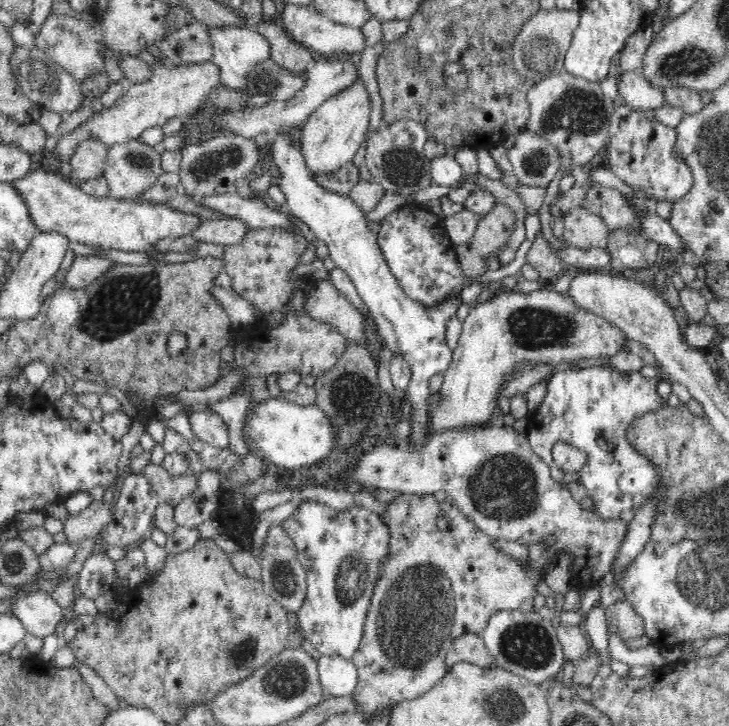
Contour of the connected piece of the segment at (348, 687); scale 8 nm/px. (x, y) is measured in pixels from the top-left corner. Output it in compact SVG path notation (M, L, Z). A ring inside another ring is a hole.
M321 655L317 661L320 684L326 689L327 697L353 694L357 685L358 673L351 659L339 656Z

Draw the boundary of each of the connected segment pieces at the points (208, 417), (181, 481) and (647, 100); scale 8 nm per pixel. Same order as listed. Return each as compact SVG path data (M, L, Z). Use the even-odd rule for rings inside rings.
M195 411L189 416L190 430L201 443L224 449L229 446L228 427L213 411Z
M146 464L143 477L159 494L160 500L175 506L185 496L188 496L198 484L199 475L192 472L174 476L164 467L156 464Z
M634 64L630 71L622 71L619 80L619 103L642 114L667 104L663 88L657 88L643 77L643 70Z

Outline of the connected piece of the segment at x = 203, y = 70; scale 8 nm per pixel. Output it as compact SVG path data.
M213 60L189 65L174 65L174 68L156 64L151 77L141 83L131 83L128 90L108 108L94 112L92 118L80 124L66 135L59 135L53 153L56 160L69 162L73 148L78 141L86 137L98 137L109 148L112 144L122 144L138 139L146 128L162 126L172 118L185 119L194 114L212 92L212 88L220 83L220 73Z

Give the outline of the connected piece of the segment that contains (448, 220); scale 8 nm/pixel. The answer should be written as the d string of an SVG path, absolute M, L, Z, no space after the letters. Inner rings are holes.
M460 203L460 208L456 208L452 216L444 218L444 230L456 247L463 247L487 214L488 212L476 212L476 208L464 208L464 204Z

